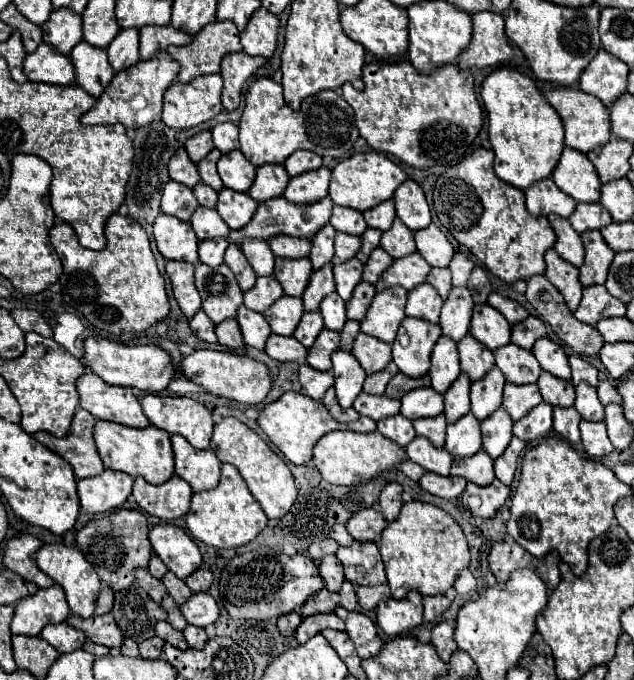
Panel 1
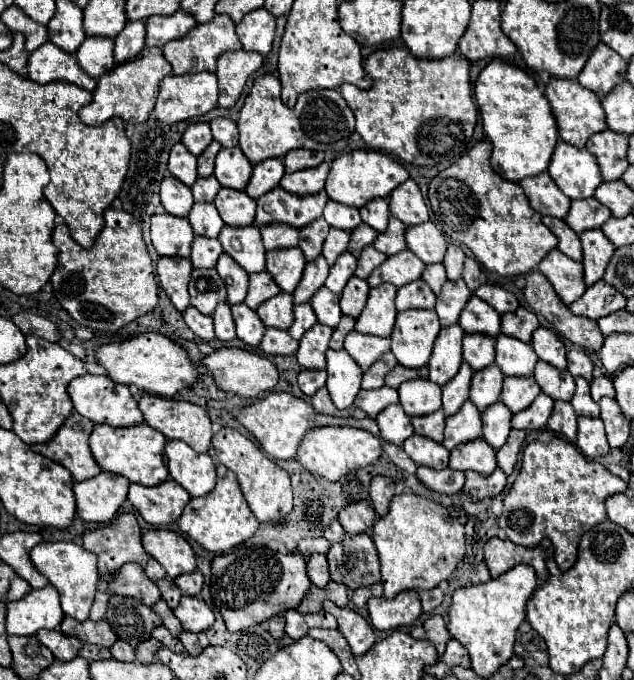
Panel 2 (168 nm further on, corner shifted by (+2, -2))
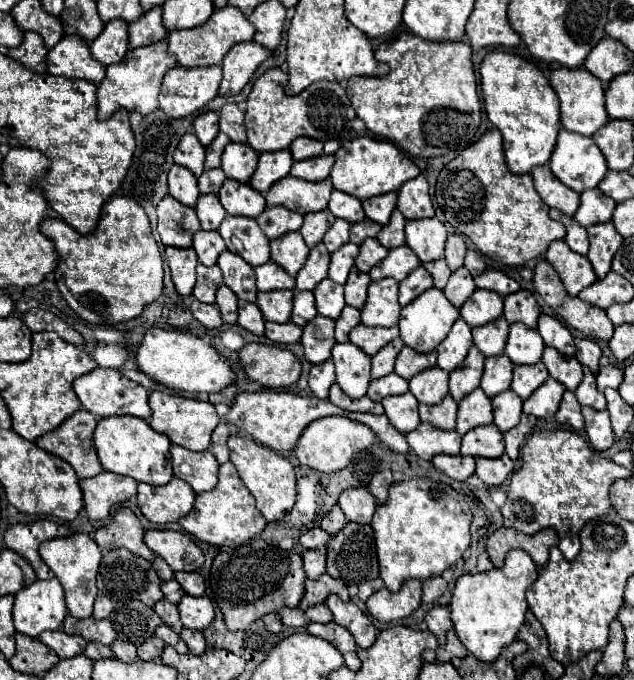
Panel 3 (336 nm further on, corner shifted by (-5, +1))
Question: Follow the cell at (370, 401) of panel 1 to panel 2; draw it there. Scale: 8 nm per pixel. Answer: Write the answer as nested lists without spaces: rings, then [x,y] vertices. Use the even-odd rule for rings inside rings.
[[[379,387],[379,389],[373,389],[373,391],[365,391],[361,389],[357,399],[355,399],[355,405],[359,409],[363,409],[369,417],[375,417],[379,411],[383,411],[387,405],[393,405],[399,401],[399,393],[397,389],[393,387]]]

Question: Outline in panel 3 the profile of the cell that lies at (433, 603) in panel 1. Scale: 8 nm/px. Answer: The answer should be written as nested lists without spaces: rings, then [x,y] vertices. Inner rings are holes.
[[[442,576],[428,578],[428,580],[424,580],[424,582],[422,582],[422,586],[424,586],[422,604],[432,604],[432,602],[434,602],[434,600],[438,600],[438,598],[446,592],[446,588],[448,588],[448,584],[446,584],[446,580],[444,580]]]

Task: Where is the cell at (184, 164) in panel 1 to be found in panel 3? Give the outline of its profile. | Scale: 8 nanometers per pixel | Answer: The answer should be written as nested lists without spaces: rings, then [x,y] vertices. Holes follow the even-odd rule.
[[[184,134],[176,152],[174,152],[174,162],[178,166],[188,168],[196,178],[204,172],[204,148],[196,140],[194,134]]]

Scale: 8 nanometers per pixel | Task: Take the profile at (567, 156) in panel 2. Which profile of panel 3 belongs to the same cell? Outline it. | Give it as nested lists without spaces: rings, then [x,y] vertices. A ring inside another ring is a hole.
[[[562,128],[550,158],[550,170],[574,192],[584,192],[596,188],[602,182],[608,166],[604,154],[600,148],[596,148],[592,138],[572,134]]]

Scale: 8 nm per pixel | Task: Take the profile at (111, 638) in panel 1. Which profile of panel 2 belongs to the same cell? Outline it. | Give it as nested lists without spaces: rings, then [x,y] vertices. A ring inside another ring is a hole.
[[[65,617],[61,623],[61,631],[65,635],[81,639],[83,643],[93,643],[93,645],[101,645],[101,647],[111,647],[117,641],[117,637],[107,621],[87,619],[81,623],[73,617]]]

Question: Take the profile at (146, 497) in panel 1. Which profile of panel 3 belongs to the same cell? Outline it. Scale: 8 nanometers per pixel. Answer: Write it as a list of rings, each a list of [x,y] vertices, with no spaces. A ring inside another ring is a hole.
[[[172,478],[164,486],[138,484],[138,508],[152,524],[176,522],[192,510],[194,490],[180,478]]]

